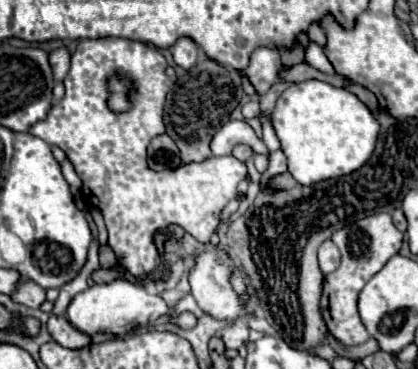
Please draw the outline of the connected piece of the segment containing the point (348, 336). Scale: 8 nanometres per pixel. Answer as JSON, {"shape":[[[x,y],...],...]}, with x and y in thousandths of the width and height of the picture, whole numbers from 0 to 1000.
{"shape":[[[895,580],[895,585],[847,602],[833,618],[809,623],[794,640],[794,650],[813,672],[818,710],[799,743],[799,813],[785,813],[785,856],[775,856],[775,862],[780,862],[789,905],[804,921],[813,921],[818,932],[828,932],[828,938],[871,932],[885,911],[880,911],[876,889],[866,883],[856,840],[852,840],[856,791],[943,688],[952,688],[952,678],[962,667],[962,629],[952,629],[952,618],[938,607],[933,580]]]}

